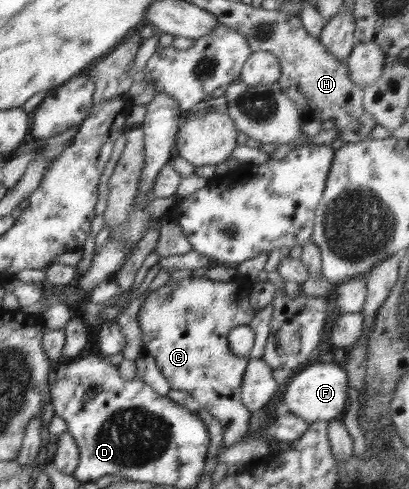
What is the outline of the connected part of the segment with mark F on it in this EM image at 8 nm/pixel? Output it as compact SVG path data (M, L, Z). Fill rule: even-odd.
M317 362L304 367L285 385L284 398L282 398L282 411L294 413L302 417L309 424L318 421L329 422L338 415L343 415L348 409L348 376L342 363Z

